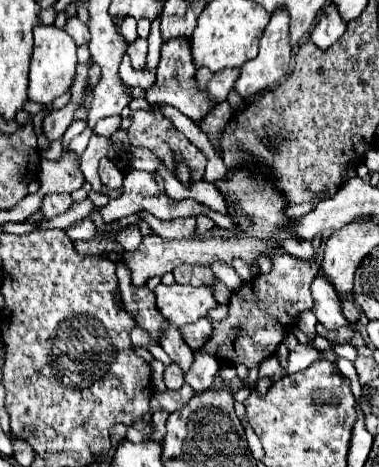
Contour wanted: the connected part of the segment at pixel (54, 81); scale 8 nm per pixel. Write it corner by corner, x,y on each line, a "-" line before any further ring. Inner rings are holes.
40,25
34,29
34,53
30,63
30,85
28,85
28,99
40,105
50,105
56,97
64,95
74,79
76,71
76,43
74,39
54,27
54,25

